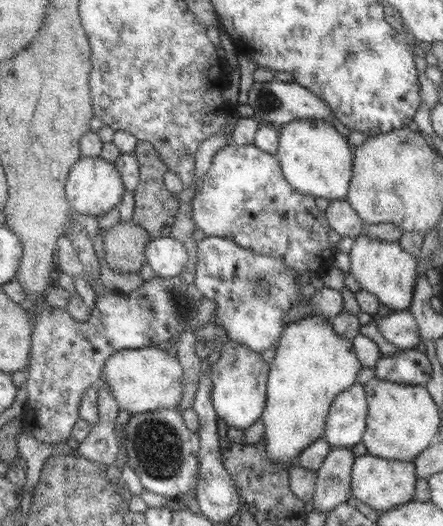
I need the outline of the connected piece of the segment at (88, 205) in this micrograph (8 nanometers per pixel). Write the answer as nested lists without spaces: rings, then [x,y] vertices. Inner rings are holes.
[[[82,157],[73,167],[66,183],[67,198],[70,199],[73,212],[83,215],[93,215],[95,218],[111,209],[119,207],[126,194],[126,183],[122,173],[113,162],[107,162],[103,157]]]

